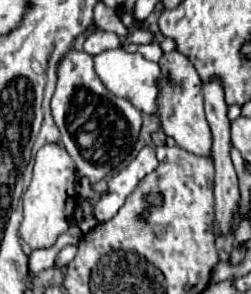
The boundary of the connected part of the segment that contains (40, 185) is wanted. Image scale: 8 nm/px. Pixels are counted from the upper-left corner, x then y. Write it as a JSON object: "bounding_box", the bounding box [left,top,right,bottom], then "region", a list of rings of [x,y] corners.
{"bounding_box":[20,144,78,250],"region":[[[60,144],[42,146],[36,154],[32,182],[24,196],[24,220],[20,224],[20,236],[32,250],[54,246],[58,236],[68,230],[70,220],[74,220],[76,202],[78,202],[78,198],[74,196],[76,194],[74,182],[76,182],[76,172],[68,152]]]}

